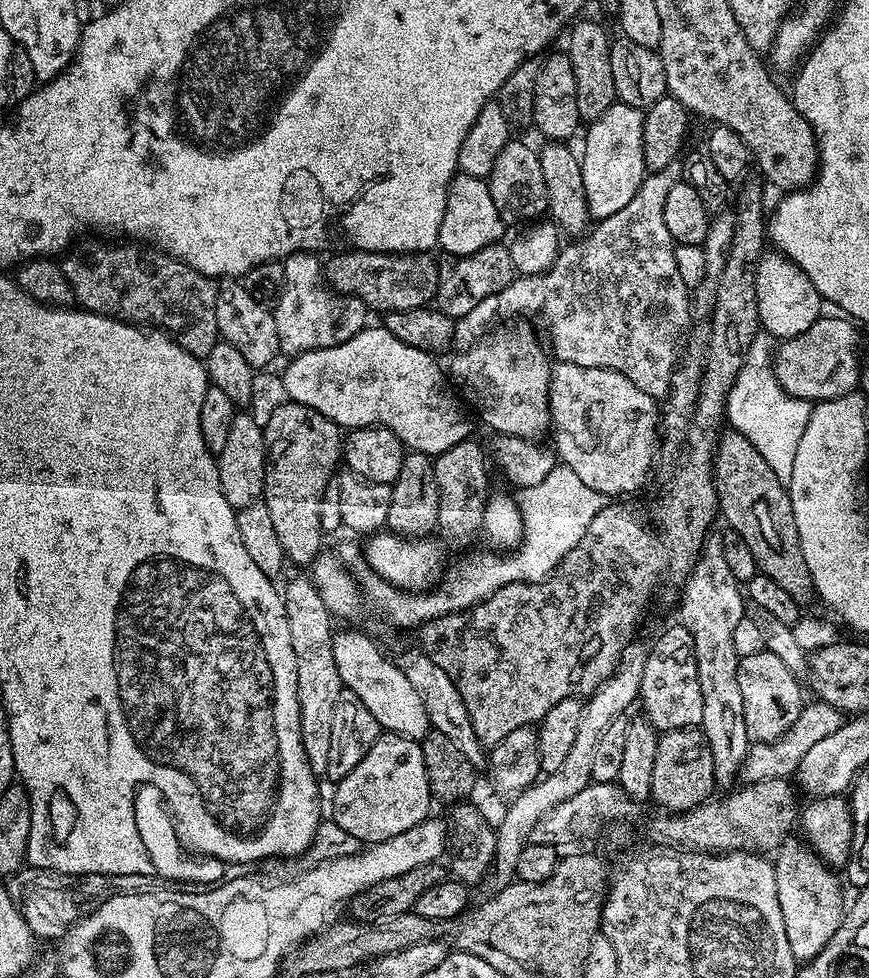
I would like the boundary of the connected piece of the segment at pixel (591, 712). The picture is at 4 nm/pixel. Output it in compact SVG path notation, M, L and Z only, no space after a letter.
M627 651L620 657L613 675L604 679L581 703L574 745L570 748L570 753L566 754L560 770L541 777L527 789L517 793L513 799L515 801L505 812L500 824L497 823L495 861L488 875L488 883L490 882L495 891L500 891L513 883L518 857L528 843L528 836L536 826L536 821L550 813L558 804L567 802L591 782L590 771L594 762L594 746L597 745L602 730L613 721L613 718L623 715L629 711L628 708L632 704L634 706L637 703L644 669L644 656L632 651Z

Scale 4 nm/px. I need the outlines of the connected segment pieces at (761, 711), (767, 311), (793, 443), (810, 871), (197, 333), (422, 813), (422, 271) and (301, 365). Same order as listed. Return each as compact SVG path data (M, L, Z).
M762 651L741 656L738 662L738 690L742 693L742 710L749 741L775 741L798 718L802 707L801 681L786 668L777 654Z
M765 253L756 266L759 320L763 331L769 337L785 341L809 330L823 315L824 299L800 267L783 253L773 253Z
M760 334L750 346L744 365L728 395L726 420L752 443L754 450L766 458L770 470L774 470L774 474L778 474L781 482L787 485L794 470L794 454L798 454L798 442L802 442L802 430L806 430L813 405L786 394L778 382L773 364L773 341L767 335Z
M793 838L785 839L779 848L774 852L774 867L776 870L776 885L778 886L778 906L782 906L782 922L786 924L786 942L790 944L790 954L797 962L807 962L814 959L817 954L822 950L822 946L826 946L826 942L834 936L834 930L838 930L840 925L840 917L842 915L842 904L840 908L840 880L827 868L825 861L821 857L817 856L812 851L811 847L807 843L792 840Z
M136 242L124 243L128 244L77 243L76 252L69 251L63 257L65 260L59 261L60 269L62 274L66 274L66 282L72 290L75 303L81 309L101 312L103 316L113 316L116 320L126 321L127 324L151 326L171 336L176 344L182 346L182 350L186 350L191 356L207 358L210 350L213 350L220 340L216 313L217 281L211 276L194 270L194 266L182 262L177 256L171 256L166 251L157 250L152 246L141 246Z
M396 732L381 734L374 746L366 750L366 758L346 778L335 781L334 788L331 819L364 846L386 842L386 838L418 826L418 822L429 819L428 807L434 804L420 740Z
M340 250L327 259L323 261L326 283L343 296L357 296L365 309L372 311L373 308L377 314L426 308L435 301L440 266L437 257L428 252L397 254Z
M366 326L354 334L354 338L338 346L319 348L291 357L287 361L288 369L283 369L282 375L291 403L318 410L318 414L334 421L344 430L377 426L389 428L404 443L405 449L435 458L450 450L450 446L473 435L472 420L460 409L461 401L449 377L440 373L436 360L437 357L431 352L398 342L398 338L394 338L394 334L382 326Z

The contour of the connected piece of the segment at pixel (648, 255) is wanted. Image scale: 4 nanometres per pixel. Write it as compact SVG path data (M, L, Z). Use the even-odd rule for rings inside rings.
M679 163L645 175L642 186L638 186L638 194L630 198L627 206L622 206L618 214L610 214L610 218L599 221L579 242L569 243L572 244L569 248L568 245L561 247L556 261L544 275L517 275L510 286L498 294L490 294L490 298L482 298L470 314L459 317L454 324L455 343L460 343L461 349L470 348L493 331L491 328L499 322L500 316L532 316L537 312L544 316L548 340L552 343L550 352L557 361L587 368L609 368L630 378L638 390L653 398L667 397L672 391L672 374L678 367L676 347L694 310L690 290L686 282L682 282L682 274L678 274L672 235L666 230L666 197L680 179Z

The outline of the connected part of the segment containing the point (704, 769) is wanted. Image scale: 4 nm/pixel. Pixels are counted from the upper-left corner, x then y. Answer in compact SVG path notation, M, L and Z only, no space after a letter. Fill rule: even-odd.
M699 727L670 730L660 736L654 757L653 801L657 800L669 813L689 812L713 795L712 784L717 783L710 746Z

